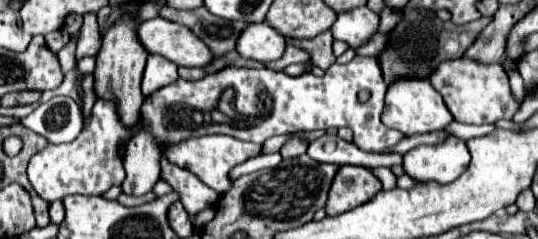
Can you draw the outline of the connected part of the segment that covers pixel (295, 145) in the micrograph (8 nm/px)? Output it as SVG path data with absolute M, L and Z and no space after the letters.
M297 136L289 138L281 148L281 156L283 158L297 158L307 152L307 146L309 146L309 142L305 138L297 138Z

